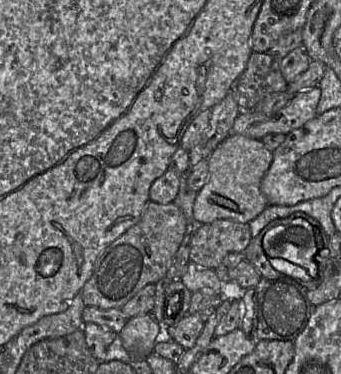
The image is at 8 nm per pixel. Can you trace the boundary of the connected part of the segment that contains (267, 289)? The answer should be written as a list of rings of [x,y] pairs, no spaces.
[[[282,276],[274,280],[262,279],[257,286],[256,302],[257,328],[256,332],[254,332],[254,327],[252,327],[249,336],[258,341],[294,341],[305,329],[313,310],[316,308],[307,298],[306,287],[287,276]]]

